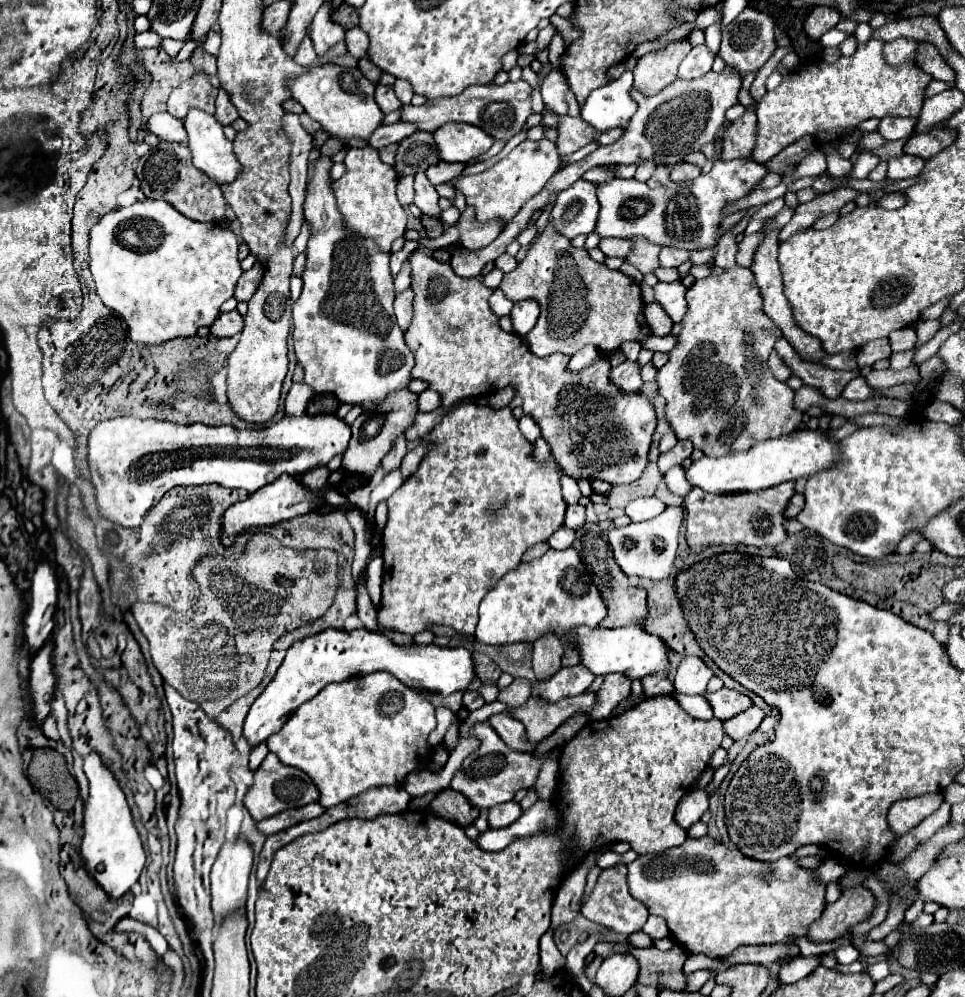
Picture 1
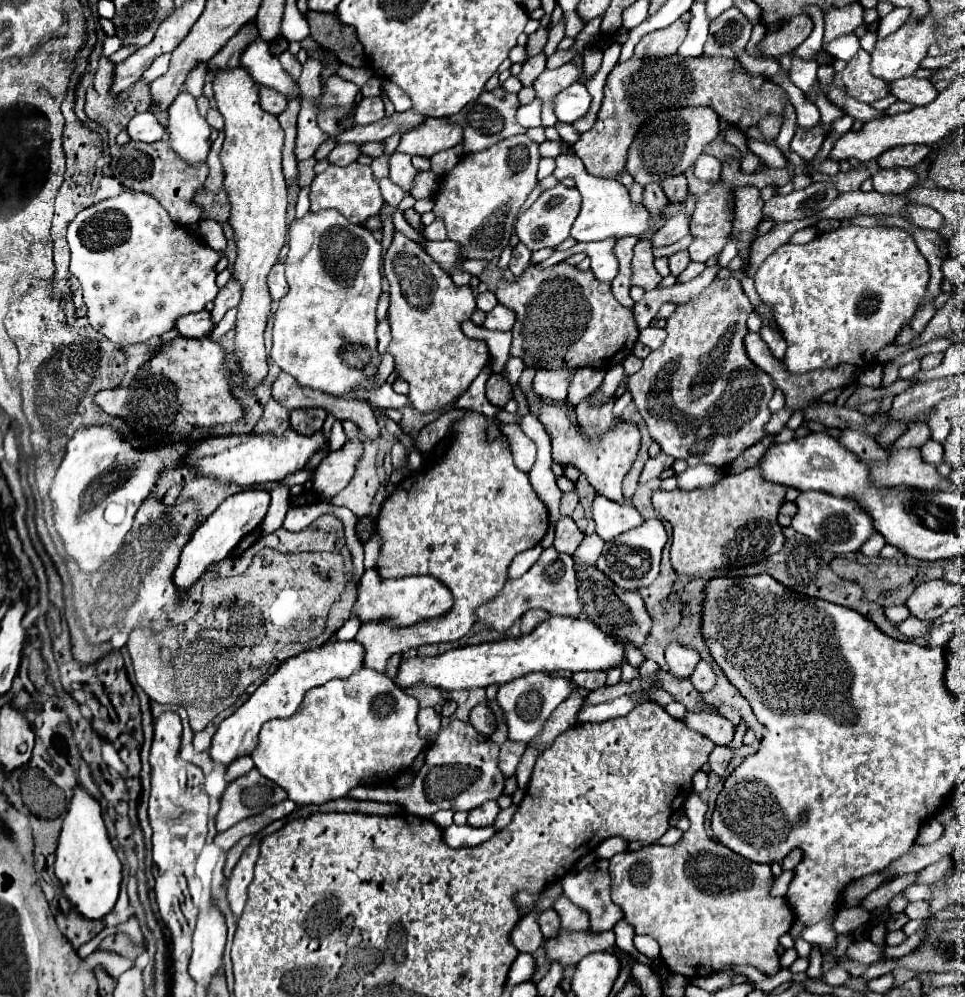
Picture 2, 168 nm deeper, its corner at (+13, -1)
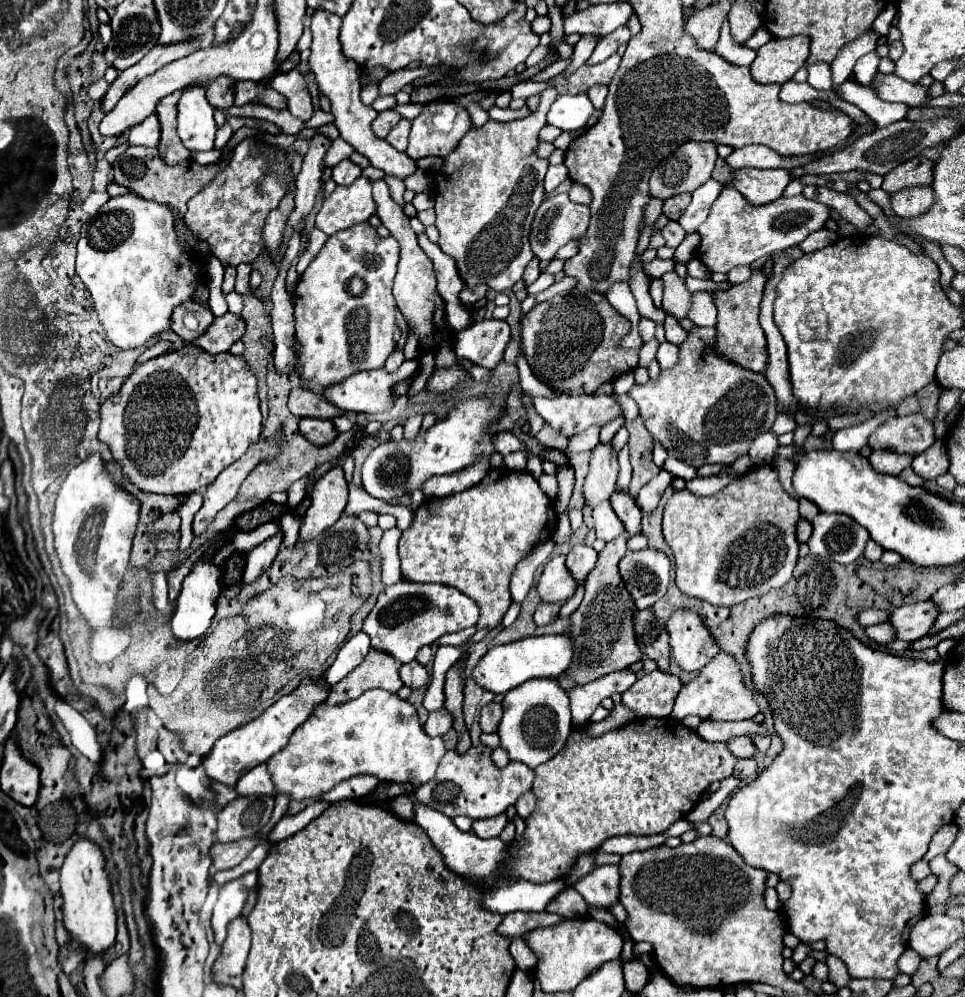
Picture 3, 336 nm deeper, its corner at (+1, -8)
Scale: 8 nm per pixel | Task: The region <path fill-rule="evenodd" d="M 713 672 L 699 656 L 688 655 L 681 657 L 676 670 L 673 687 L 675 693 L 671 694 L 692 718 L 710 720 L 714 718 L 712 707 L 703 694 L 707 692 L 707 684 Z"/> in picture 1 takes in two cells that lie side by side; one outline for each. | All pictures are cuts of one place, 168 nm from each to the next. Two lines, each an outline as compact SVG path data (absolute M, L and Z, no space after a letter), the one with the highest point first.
M699 656L681 657L676 670L673 687L675 693L685 695L703 695L707 692L707 684L713 672Z
M679 693L671 694L681 706L682 710L686 711L692 718L700 720L710 720L714 718L712 707L706 701L703 695L685 695Z

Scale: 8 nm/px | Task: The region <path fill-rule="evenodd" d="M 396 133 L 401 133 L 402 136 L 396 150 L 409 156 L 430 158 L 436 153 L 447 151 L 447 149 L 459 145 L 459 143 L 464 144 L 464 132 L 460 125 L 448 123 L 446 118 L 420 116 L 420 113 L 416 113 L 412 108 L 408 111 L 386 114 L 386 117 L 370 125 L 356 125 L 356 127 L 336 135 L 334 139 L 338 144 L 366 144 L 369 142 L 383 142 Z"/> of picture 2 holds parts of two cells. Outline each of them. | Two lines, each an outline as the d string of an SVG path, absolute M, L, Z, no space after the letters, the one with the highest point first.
M411 108L408 111L386 114L386 117L370 125L356 125L336 135L334 139L338 144L383 142L396 133L401 133L402 136L406 131L419 128L424 120L426 116L420 116L420 113Z
M426 117L419 128L402 135L396 150L409 156L430 158L459 143L464 144L464 132L460 125L448 123L446 118Z

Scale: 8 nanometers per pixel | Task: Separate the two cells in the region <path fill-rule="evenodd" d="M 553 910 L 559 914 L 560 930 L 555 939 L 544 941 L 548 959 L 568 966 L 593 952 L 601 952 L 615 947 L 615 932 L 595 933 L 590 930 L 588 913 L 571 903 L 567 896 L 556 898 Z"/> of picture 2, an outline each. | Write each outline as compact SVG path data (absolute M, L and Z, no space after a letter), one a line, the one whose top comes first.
M567 896L556 898L553 910L559 914L560 928L568 932L590 932L590 921L588 913L579 909L579 906L571 903Z
M559 930L559 936L555 939L544 941L548 959L558 961L559 964L568 966L578 964L579 960L593 952L601 952L615 947L615 932L604 933L590 932L568 932Z

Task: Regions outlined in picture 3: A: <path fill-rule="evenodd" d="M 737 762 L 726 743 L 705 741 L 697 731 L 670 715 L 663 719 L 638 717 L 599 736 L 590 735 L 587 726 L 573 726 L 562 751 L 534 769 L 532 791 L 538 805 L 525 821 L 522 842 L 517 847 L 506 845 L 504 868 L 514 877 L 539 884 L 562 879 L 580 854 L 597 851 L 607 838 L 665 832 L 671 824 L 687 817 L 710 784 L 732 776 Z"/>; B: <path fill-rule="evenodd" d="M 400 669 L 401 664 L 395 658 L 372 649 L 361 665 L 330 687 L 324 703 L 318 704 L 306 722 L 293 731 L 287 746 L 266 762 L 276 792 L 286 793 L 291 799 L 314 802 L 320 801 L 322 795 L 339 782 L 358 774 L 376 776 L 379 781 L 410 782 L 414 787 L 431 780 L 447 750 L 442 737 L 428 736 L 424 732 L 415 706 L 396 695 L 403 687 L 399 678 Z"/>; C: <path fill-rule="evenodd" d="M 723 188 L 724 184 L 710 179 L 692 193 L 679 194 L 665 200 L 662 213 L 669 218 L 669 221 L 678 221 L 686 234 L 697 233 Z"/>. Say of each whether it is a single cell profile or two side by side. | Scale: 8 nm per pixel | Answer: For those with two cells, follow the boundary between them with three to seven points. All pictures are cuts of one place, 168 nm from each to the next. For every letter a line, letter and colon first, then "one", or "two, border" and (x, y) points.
A: one
B: two, border (395, 693), (372, 688), (344, 703), (324, 703)
C: two, border (692, 193), (690, 202), (678, 220)

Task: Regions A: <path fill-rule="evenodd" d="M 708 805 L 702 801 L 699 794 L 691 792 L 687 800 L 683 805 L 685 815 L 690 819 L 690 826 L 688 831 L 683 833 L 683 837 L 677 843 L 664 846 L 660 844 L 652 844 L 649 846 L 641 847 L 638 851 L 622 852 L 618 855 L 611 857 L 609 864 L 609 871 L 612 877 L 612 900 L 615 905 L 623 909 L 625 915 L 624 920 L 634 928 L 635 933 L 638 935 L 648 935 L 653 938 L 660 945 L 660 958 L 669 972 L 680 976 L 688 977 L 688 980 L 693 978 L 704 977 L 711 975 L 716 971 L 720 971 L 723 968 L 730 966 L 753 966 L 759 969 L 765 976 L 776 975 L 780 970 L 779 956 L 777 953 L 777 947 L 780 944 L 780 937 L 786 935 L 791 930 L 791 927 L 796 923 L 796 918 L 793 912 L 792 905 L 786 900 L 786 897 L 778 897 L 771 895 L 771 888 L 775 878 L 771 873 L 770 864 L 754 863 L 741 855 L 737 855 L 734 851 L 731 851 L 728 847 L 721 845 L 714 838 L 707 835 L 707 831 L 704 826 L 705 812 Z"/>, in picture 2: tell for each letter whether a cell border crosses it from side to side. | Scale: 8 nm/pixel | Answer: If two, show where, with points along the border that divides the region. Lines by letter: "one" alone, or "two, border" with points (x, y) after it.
A: one

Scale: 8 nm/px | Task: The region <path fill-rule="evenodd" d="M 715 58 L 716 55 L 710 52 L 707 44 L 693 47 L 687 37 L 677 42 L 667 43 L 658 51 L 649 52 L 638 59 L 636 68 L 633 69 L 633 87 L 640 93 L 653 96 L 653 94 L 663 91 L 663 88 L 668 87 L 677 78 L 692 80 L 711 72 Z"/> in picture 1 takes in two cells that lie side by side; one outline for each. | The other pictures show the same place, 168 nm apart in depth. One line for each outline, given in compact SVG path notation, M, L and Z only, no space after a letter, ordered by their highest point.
M687 37L644 54L633 70L633 87L648 96L663 91L677 79L679 66L693 48Z
M707 44L694 46L688 52L688 55L682 60L677 78L692 80L704 76L707 72L712 71L712 64L716 55L710 52Z

